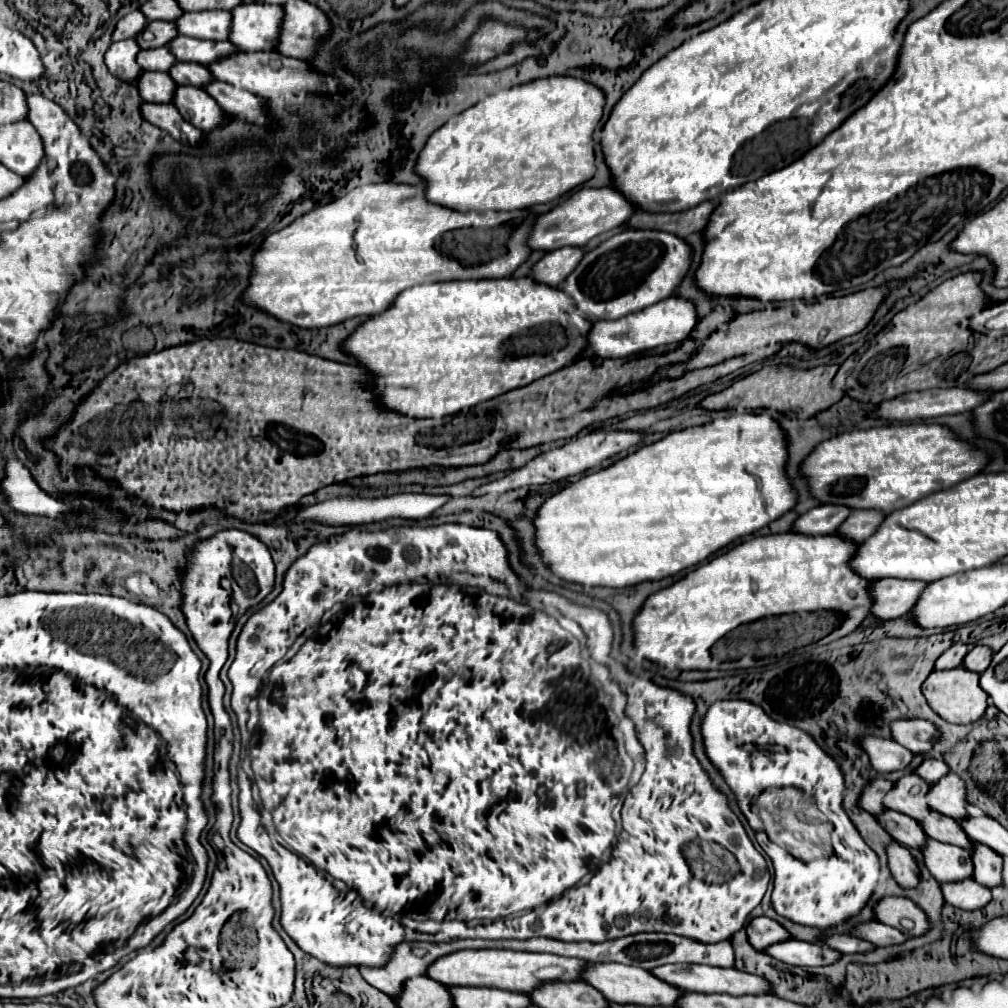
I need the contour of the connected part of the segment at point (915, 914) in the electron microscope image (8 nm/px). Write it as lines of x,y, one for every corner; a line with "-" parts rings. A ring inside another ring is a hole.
898,896
882,898
874,906
874,916
878,922
898,928
906,936
920,936
930,928
926,914
908,898

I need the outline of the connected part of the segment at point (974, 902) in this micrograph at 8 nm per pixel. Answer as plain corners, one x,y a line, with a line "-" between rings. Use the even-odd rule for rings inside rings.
964,878
962,882
946,882
940,886
944,902
962,910
978,910
992,900
990,888
978,884
974,878

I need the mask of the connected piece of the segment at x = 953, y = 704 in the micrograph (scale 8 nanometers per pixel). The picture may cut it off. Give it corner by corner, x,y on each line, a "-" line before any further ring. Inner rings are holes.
954,668
954,670
934,670
926,682
922,684
922,694
926,696
930,708
942,716
946,722
952,722
952,724
972,724
976,722
984,710
986,710
986,700
988,700
988,694
980,688
978,684
980,676
966,670
966,668

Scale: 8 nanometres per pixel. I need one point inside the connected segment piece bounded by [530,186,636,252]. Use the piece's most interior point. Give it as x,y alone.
590,211

